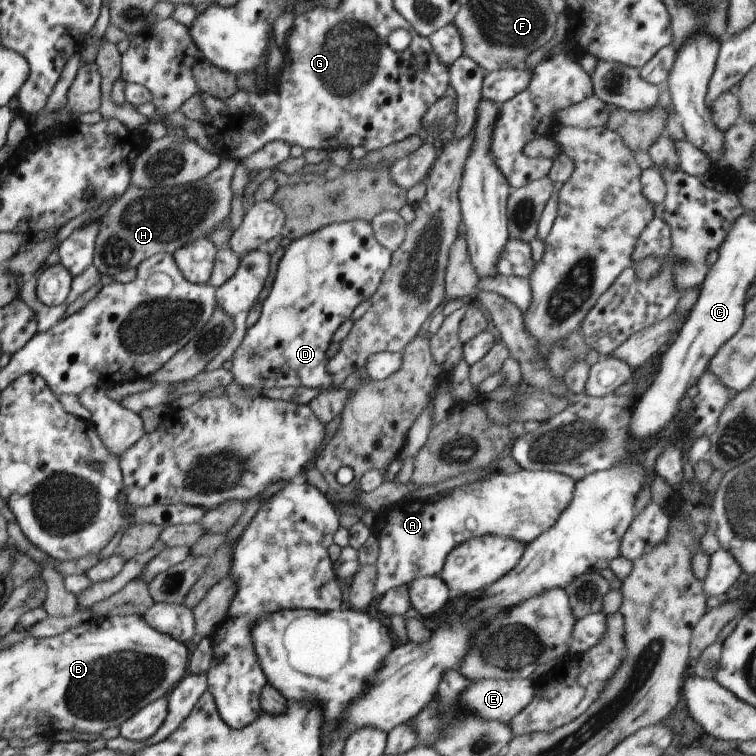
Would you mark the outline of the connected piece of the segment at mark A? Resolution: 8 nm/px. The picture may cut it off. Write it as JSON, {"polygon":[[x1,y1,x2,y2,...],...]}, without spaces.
{"polygon":[[522,469,516,474,496,473,486,480,472,482,452,491,452,494,432,502,431,500,401,500,386,505,376,514,372,533,379,540,379,556,375,563,377,576,374,597,382,597,394,588,410,585,424,576,437,576,445,566,449,553,465,541,483,535,499,535,515,539,525,546,540,534,547,532,566,510,575,492,577,482,570,476,553,471,530,471]]}

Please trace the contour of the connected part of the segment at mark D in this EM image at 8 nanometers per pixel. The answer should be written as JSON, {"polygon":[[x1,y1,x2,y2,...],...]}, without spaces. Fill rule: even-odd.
{"polygon":[[363,219,324,226,317,232,295,239,285,250,272,290,262,304,262,314,252,328,247,328,240,347,231,359,233,382,248,394,290,386,312,388,320,393,338,389,340,385,335,385,335,377,327,370,330,359,326,357,326,351,338,328,379,288,392,263,391,252,378,243,370,222]]}

